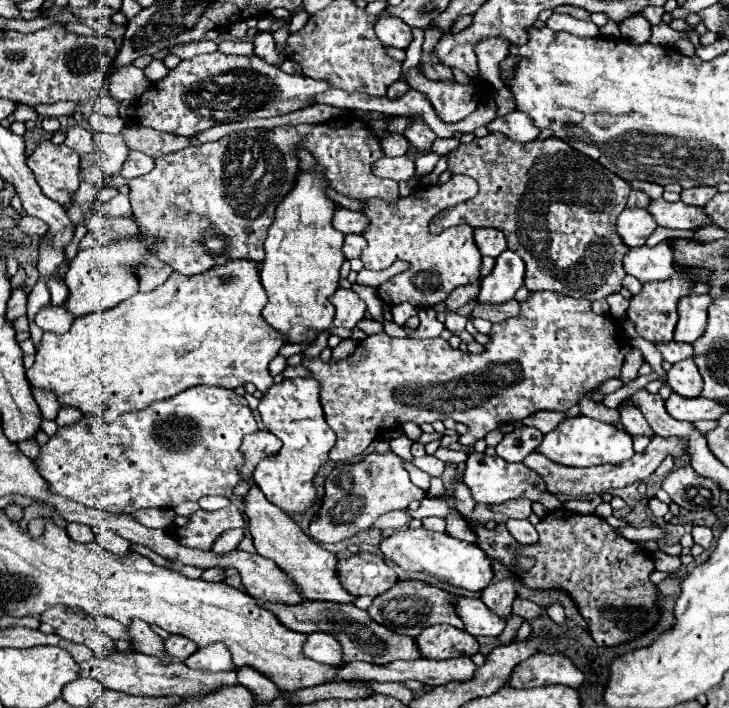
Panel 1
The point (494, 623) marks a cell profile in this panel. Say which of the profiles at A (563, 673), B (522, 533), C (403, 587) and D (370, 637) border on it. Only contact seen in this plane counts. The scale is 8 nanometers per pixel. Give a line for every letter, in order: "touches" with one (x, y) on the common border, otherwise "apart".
A: apart
B: apart
C: touches (455, 611)
D: apart

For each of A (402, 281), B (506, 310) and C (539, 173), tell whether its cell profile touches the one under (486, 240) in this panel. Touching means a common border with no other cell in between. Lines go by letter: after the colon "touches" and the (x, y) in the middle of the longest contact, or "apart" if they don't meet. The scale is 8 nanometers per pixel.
A: touches (475, 243)
B: apart
C: touches (496, 229)

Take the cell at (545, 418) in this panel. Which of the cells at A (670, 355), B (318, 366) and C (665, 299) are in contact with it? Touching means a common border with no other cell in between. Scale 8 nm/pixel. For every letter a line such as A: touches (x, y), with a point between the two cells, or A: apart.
A: apart
B: touches (544, 409)
C: apart

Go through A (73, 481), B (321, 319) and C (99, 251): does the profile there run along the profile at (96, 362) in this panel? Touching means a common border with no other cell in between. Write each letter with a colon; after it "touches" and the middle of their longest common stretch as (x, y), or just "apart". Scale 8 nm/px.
A: touches (157, 400)
B: touches (265, 305)
C: touches (106, 309)

